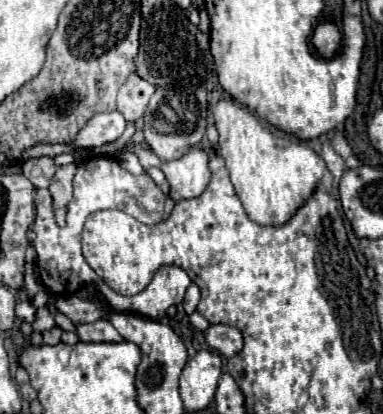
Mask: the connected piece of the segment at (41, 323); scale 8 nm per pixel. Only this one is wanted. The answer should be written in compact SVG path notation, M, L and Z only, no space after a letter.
M42 308L42 310L38 310L38 316L36 316L36 320L34 320L34 324L32 324L32 328L34 328L34 332L46 332L46 330L52 330L56 326L56 322L54 322L54 318L50 316L50 312L46 310L46 308Z

